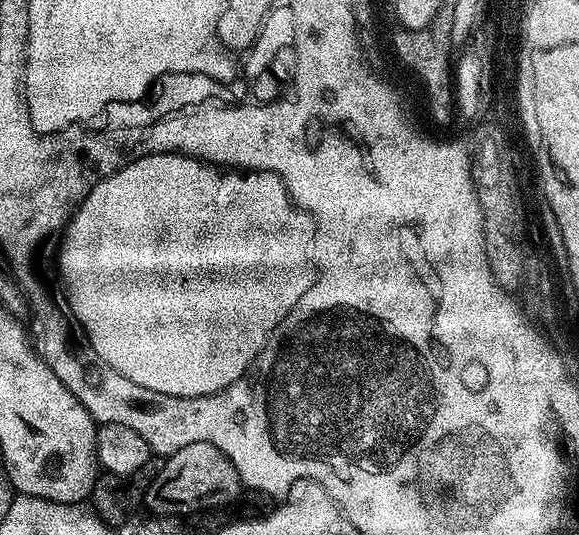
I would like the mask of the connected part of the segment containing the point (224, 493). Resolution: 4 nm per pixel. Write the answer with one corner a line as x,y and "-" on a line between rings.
196,441
169,455
159,466
158,474
146,487
144,507
147,512
156,515
183,517
182,515
190,515
193,511
222,507
225,503
232,502
234,498
237,500
243,487
243,481
236,473
232,461
228,461
228,457
220,453
216,445

